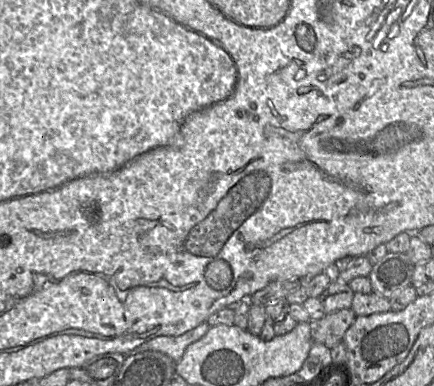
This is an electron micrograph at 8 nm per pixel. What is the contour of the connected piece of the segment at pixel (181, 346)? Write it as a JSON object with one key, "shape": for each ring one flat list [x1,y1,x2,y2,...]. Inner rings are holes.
{"shape":[[203,322,179,336,157,336,138,346,133,353,147,350,159,351,178,362,187,347,202,338,209,328,210,325,207,322]]}

